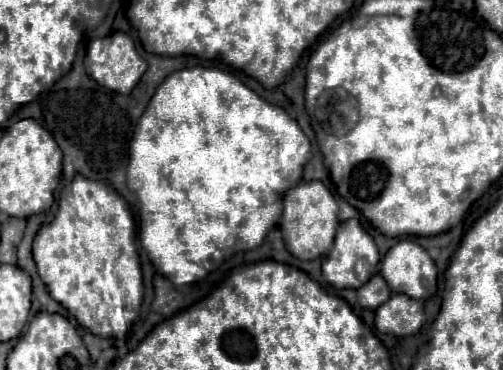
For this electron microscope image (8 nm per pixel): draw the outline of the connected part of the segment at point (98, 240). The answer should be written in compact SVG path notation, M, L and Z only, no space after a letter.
M76 174L76 178L72 180L72 184L66 188L66 196L60 196L58 200L58 214L54 216L54 220L46 226L42 226L34 238L34 260L36 260L36 266L38 266L38 274L42 278L42 282L48 286L48 292L50 296L60 302L76 320L80 326L88 328L92 334L96 336L102 336L102 338L124 338L128 335L128 332L132 326L132 322L136 320L138 316L138 310L140 310L140 304L142 304L142 272L140 272L140 262L138 258L138 252L136 252L136 228L135 221L124 198L108 184L108 182L94 182L94 180L88 180L80 174Z

